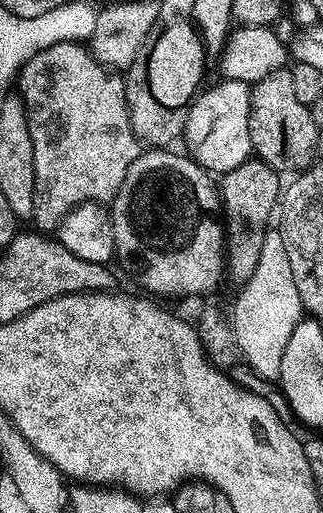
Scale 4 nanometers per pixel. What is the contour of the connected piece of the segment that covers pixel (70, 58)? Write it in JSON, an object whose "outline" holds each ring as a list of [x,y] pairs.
{"outline":[[[54,42],[52,48],[36,52],[32,60],[23,64],[16,84],[18,88],[22,88],[20,96],[26,103],[28,132],[32,132],[36,160],[33,221],[53,227],[79,202],[105,203],[113,199],[120,184],[124,184],[128,168],[140,153],[140,143],[134,135],[134,129],[130,127],[125,81],[117,73],[100,65],[85,45],[77,42]]]}

